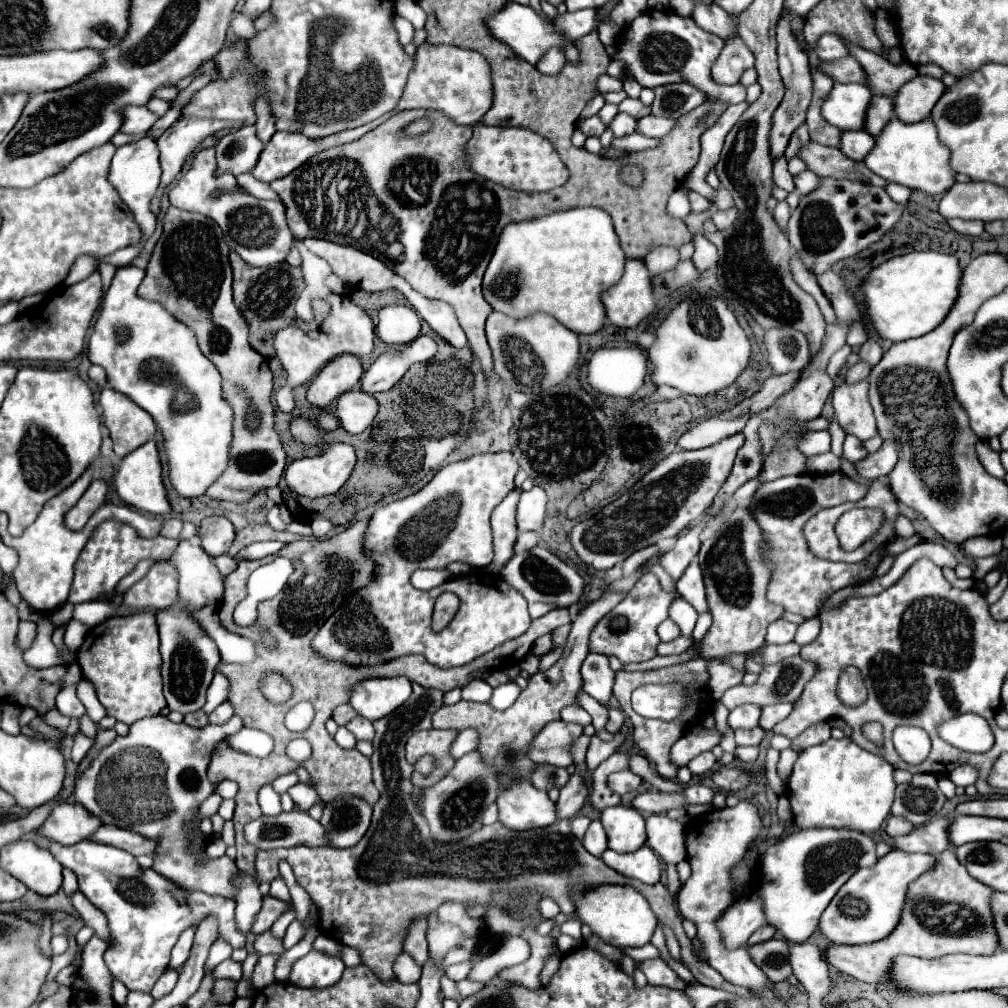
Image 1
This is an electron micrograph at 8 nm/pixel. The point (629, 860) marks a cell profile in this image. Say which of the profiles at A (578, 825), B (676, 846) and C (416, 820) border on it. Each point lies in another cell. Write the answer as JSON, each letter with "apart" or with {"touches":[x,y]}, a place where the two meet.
{"A":"apart","B":{"touches":[654,852]},"C":{"touches":[626,875]}}

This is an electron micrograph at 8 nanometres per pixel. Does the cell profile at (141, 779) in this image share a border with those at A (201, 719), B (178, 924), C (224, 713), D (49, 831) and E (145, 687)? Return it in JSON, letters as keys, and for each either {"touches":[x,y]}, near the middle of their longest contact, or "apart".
{"A":{"touches":[194,727]},"B":{"touches":[194,889]},"C":{"touches":[221,723]},"D":{"touches":[89,812]},"E":{"touches":[144,717]}}

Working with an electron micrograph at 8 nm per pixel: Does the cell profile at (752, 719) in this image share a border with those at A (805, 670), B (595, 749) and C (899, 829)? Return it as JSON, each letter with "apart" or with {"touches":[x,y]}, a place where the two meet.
{"A":{"touches":[746,703]},"B":"apart","C":"apart"}

